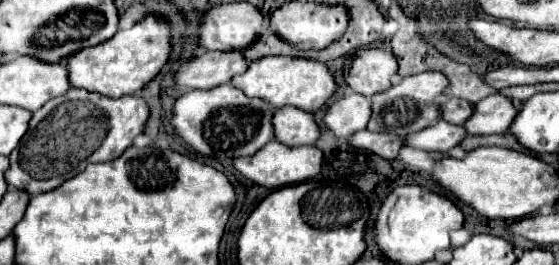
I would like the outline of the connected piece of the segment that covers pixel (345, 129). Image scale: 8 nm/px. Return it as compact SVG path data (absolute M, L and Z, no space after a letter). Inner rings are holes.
M357 93L337 99L325 113L323 123L337 139L347 139L353 131L361 131L369 123L369 99Z

